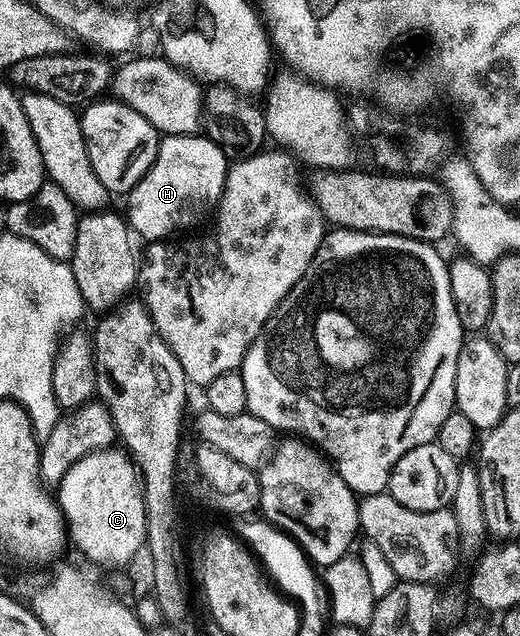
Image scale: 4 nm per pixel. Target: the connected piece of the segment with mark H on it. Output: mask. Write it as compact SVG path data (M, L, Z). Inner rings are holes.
M207 135L164 136L148 172L127 193L126 220L131 231L144 242L159 242L183 228L198 227L219 209L229 167L223 148Z

